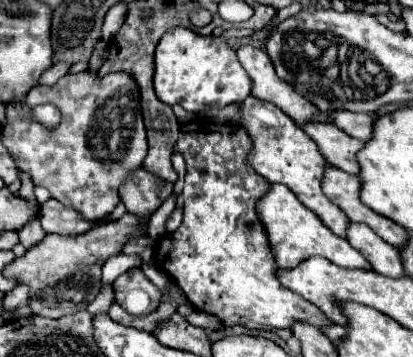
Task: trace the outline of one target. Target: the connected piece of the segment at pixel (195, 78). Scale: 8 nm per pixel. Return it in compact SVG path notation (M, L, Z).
M186 27L168 29L156 47L154 89L166 105L182 105L186 111L198 113L206 107L224 107L242 103L250 97L252 81L236 59L236 51L218 37L202 37Z

